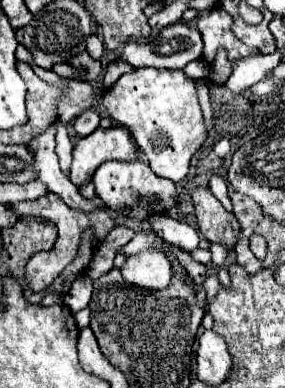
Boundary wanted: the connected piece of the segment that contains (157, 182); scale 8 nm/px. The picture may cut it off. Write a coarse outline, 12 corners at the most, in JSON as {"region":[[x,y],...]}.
{"region":[[144,160],[104,162],[98,198],[138,222],[178,206],[176,184]]}

